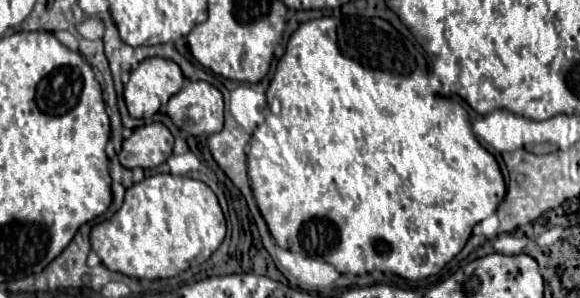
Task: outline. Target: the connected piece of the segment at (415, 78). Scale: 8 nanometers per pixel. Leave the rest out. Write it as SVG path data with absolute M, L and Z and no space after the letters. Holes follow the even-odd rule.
M322 17L302 23L292 33L286 45L286 53L280 59L266 91L272 114L266 117L260 127L256 127L248 143L248 177L254 191L254 199L262 217L268 223L274 241L280 247L302 253L304 257L326 261L344 275L364 275L368 271L378 269L382 273L390 271L404 279L420 281L440 273L444 265L450 263L464 249L466 241L470 239L472 227L488 215L496 213L506 193L506 183L498 161L476 141L466 109L450 97L438 97L430 93L428 79L422 79L426 75L418 61L424 61L424 57L416 51L416 47L380 17ZM275 101L280 102L282 107L272 107Z

